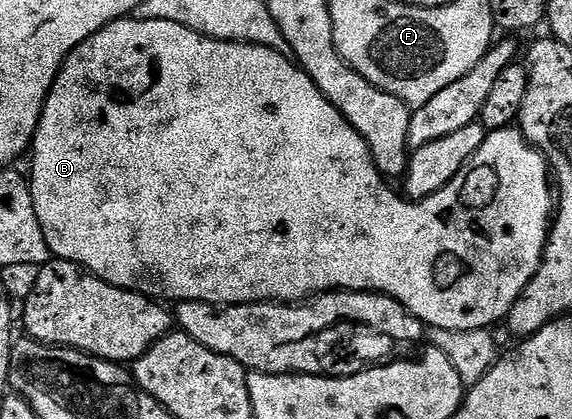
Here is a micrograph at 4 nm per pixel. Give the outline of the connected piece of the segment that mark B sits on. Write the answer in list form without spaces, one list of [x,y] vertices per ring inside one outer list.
[[[127,17],[109,23],[104,30],[98,31],[87,43],[83,43],[81,48],[67,59],[66,66],[62,68],[62,73],[58,76],[58,82],[54,84],[54,90],[50,93],[46,108],[42,110],[42,119],[38,122],[38,132],[34,134],[32,144],[34,177],[32,176],[29,180],[29,185],[31,195],[34,198],[36,217],[39,218],[40,229],[43,230],[47,245],[50,246],[51,256],[66,259],[70,263],[75,263],[77,267],[84,267],[90,274],[98,279],[103,279],[105,283],[113,287],[119,287],[125,291],[135,291],[141,295],[146,295],[149,299],[159,301],[174,299],[175,304],[215,303],[220,308],[234,307],[237,303],[288,303],[293,305],[328,291],[345,289],[348,291],[376,291],[379,295],[392,297],[396,301],[400,301],[400,305],[408,308],[422,324],[430,329],[439,327],[440,329],[467,331],[468,329],[490,329],[501,324],[505,320],[506,314],[512,309],[514,302],[520,297],[520,293],[524,293],[528,281],[532,281],[532,277],[537,273],[538,266],[542,264],[546,239],[550,236],[552,226],[552,172],[546,156],[533,143],[529,143],[517,126],[511,125],[499,131],[489,132],[481,149],[470,158],[469,164],[463,167],[462,172],[452,182],[444,185],[444,189],[432,193],[426,199],[417,201],[411,201],[401,194],[398,196],[396,192],[390,191],[389,185],[391,186],[391,184],[379,173],[378,166],[374,164],[370,146],[366,144],[362,134],[338,112],[338,108],[332,105],[332,101],[328,101],[328,97],[324,97],[324,93],[310,80],[308,73],[303,71],[289,54],[286,54],[287,56],[281,55],[280,52],[281,50],[265,47],[259,43],[229,43],[223,39],[213,39],[198,31],[188,29],[184,25],[176,25],[176,21],[137,17]]]

